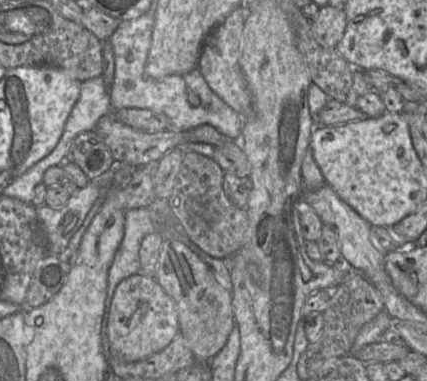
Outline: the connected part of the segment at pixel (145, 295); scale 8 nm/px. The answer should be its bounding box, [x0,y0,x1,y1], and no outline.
[107,273,179,362]

